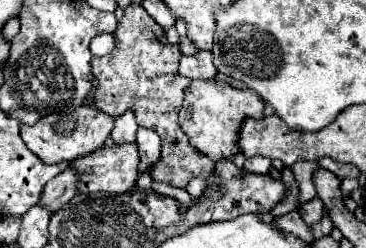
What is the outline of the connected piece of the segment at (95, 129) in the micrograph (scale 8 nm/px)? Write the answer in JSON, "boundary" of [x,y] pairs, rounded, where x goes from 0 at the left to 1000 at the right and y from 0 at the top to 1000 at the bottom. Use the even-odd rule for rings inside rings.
{"boundary":[[[224,423],[191,456],[142,456],[98,488],[93,504],[55,504],[55,544],[71,577],[71,593],[109,633],[126,657],[169,657],[169,649],[197,649],[213,633],[230,633],[284,585],[295,560],[311,480],[257,423]]]}

